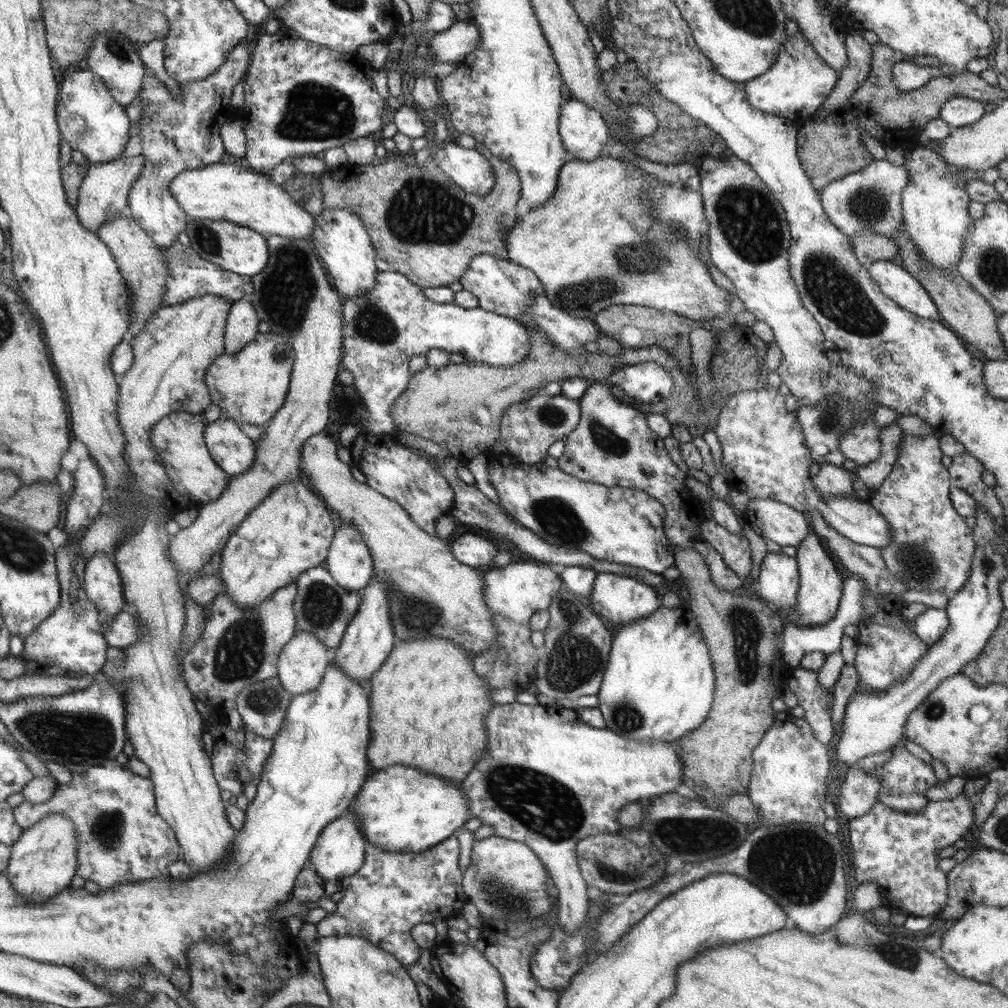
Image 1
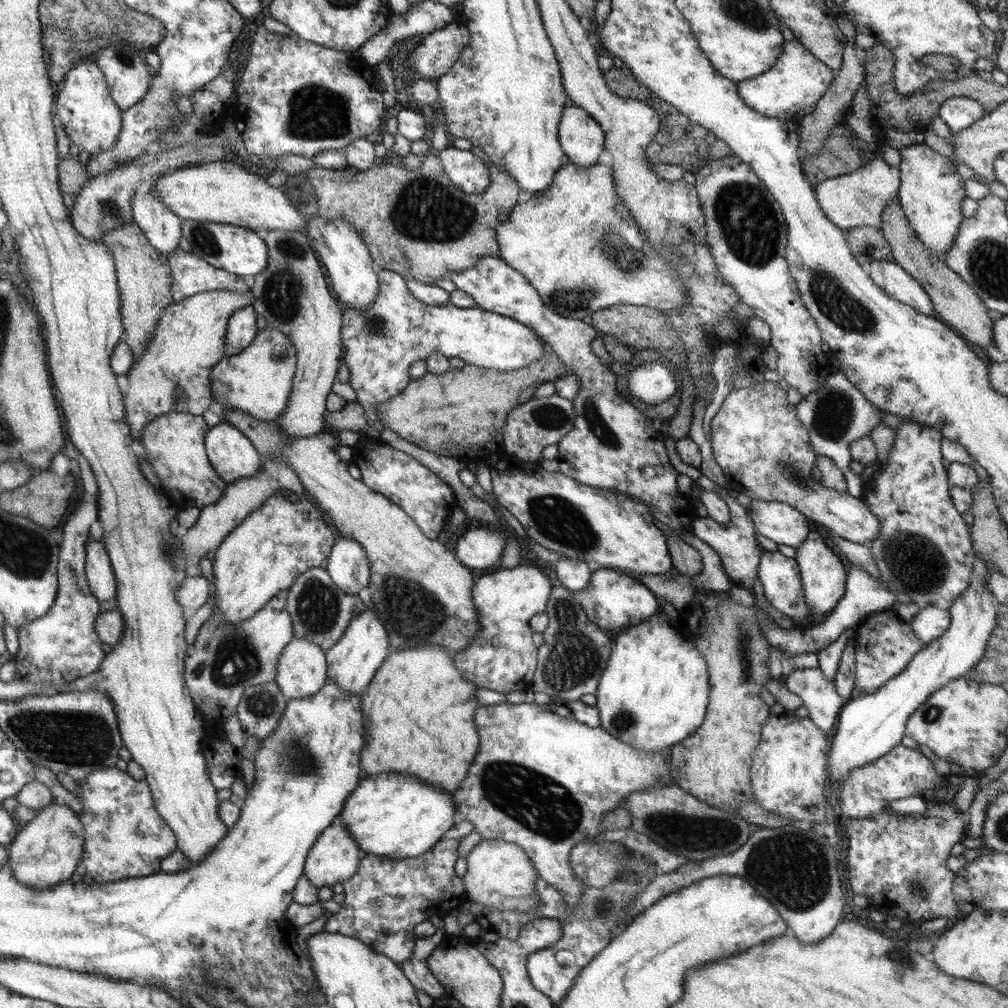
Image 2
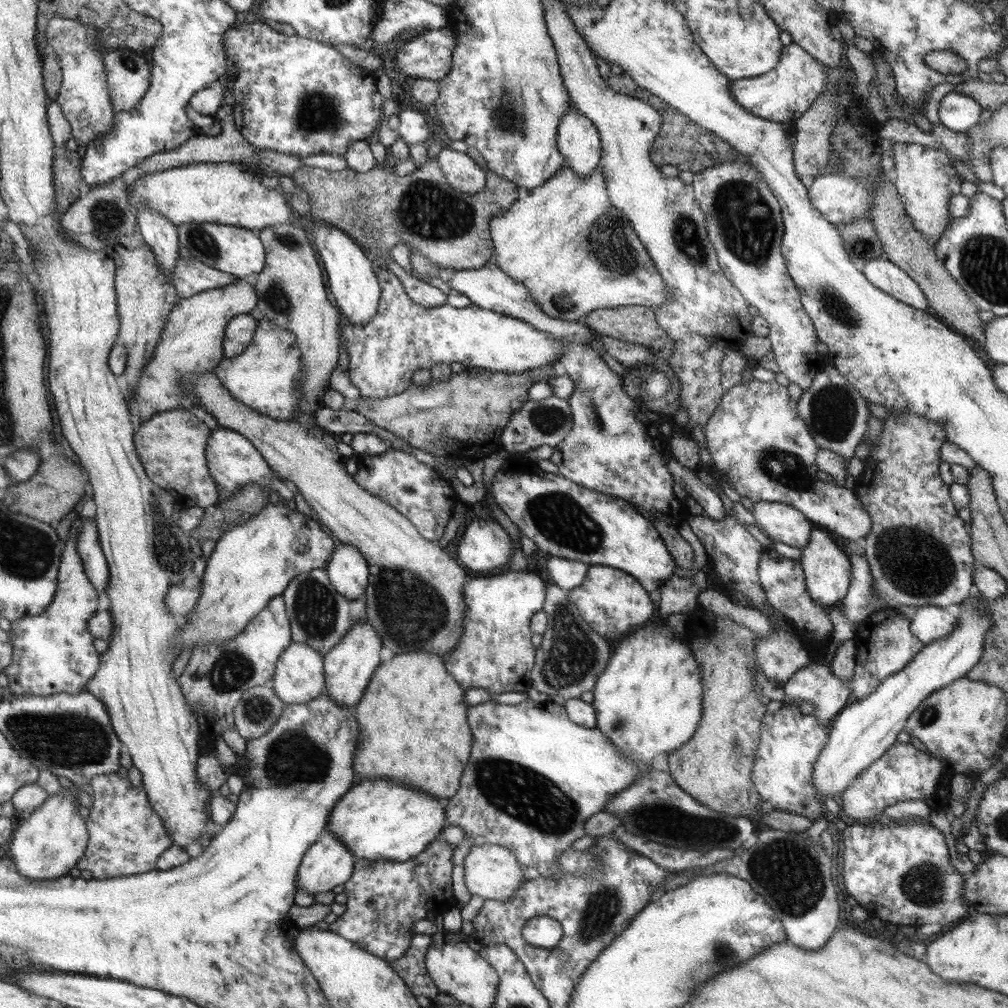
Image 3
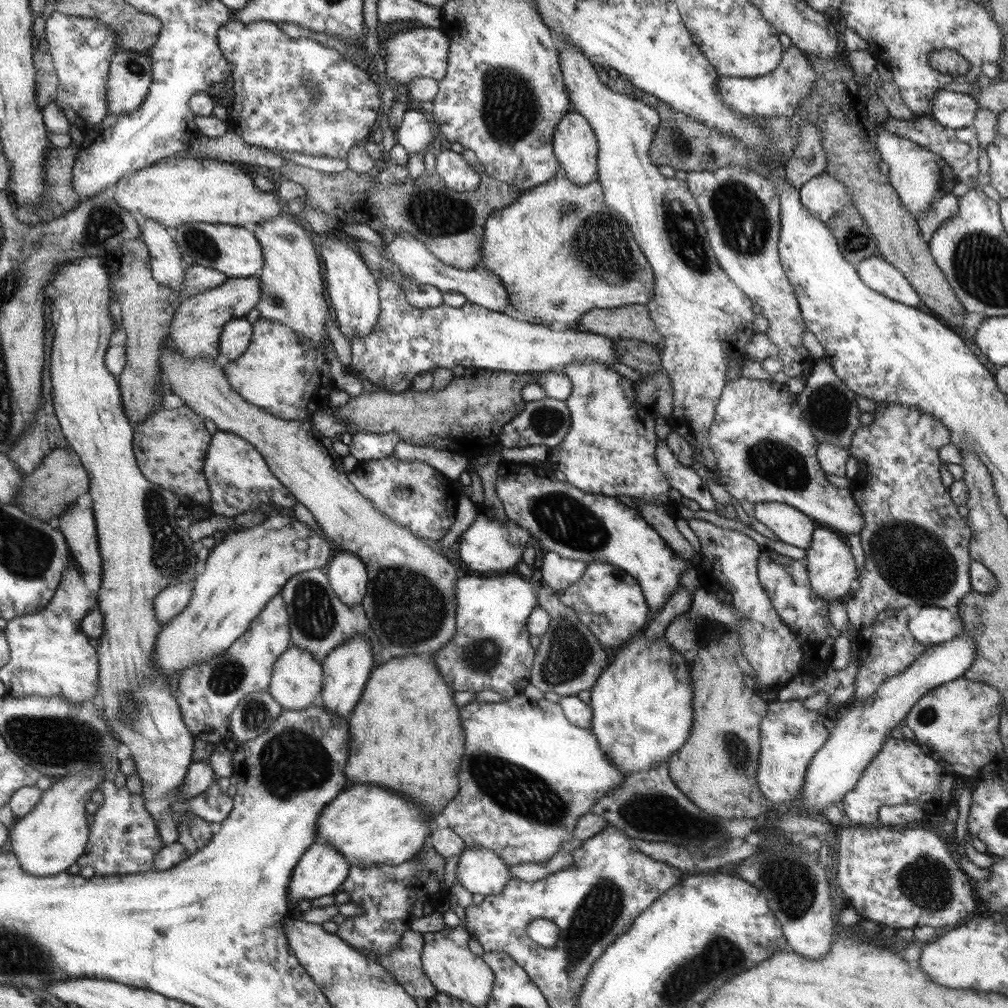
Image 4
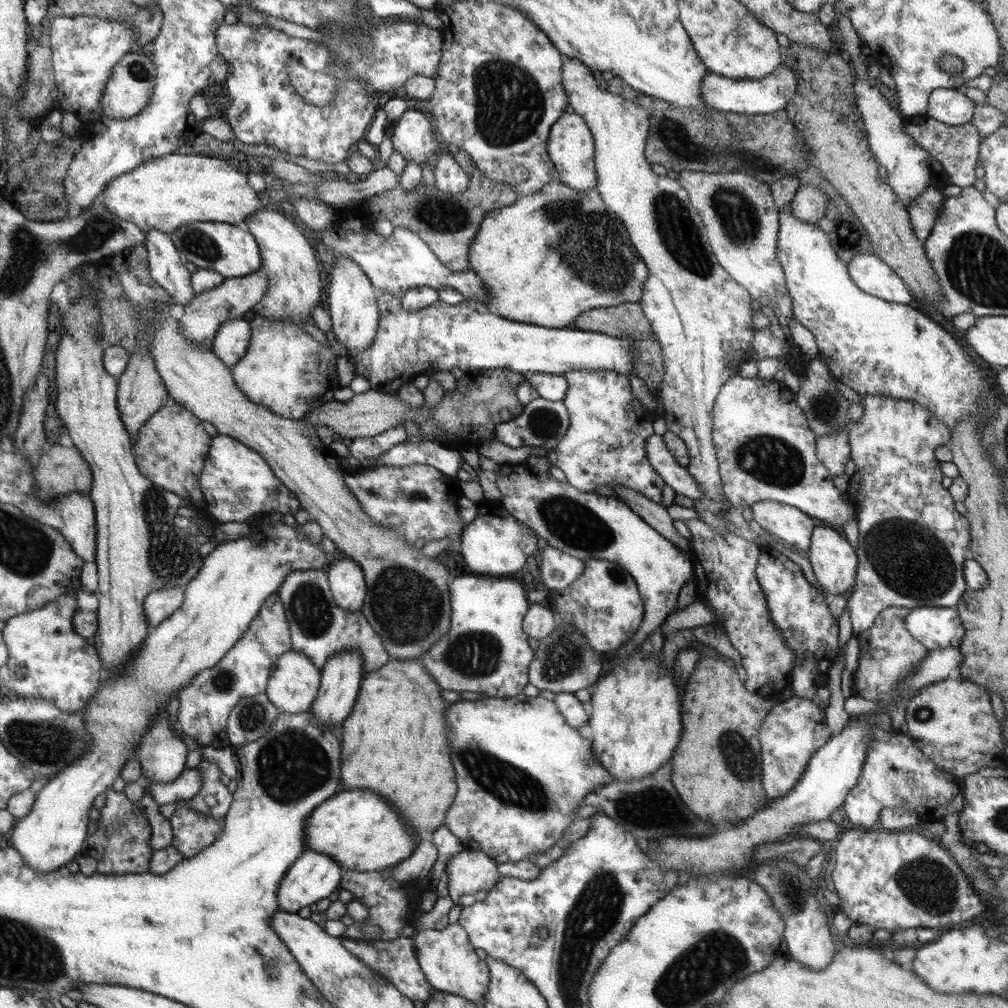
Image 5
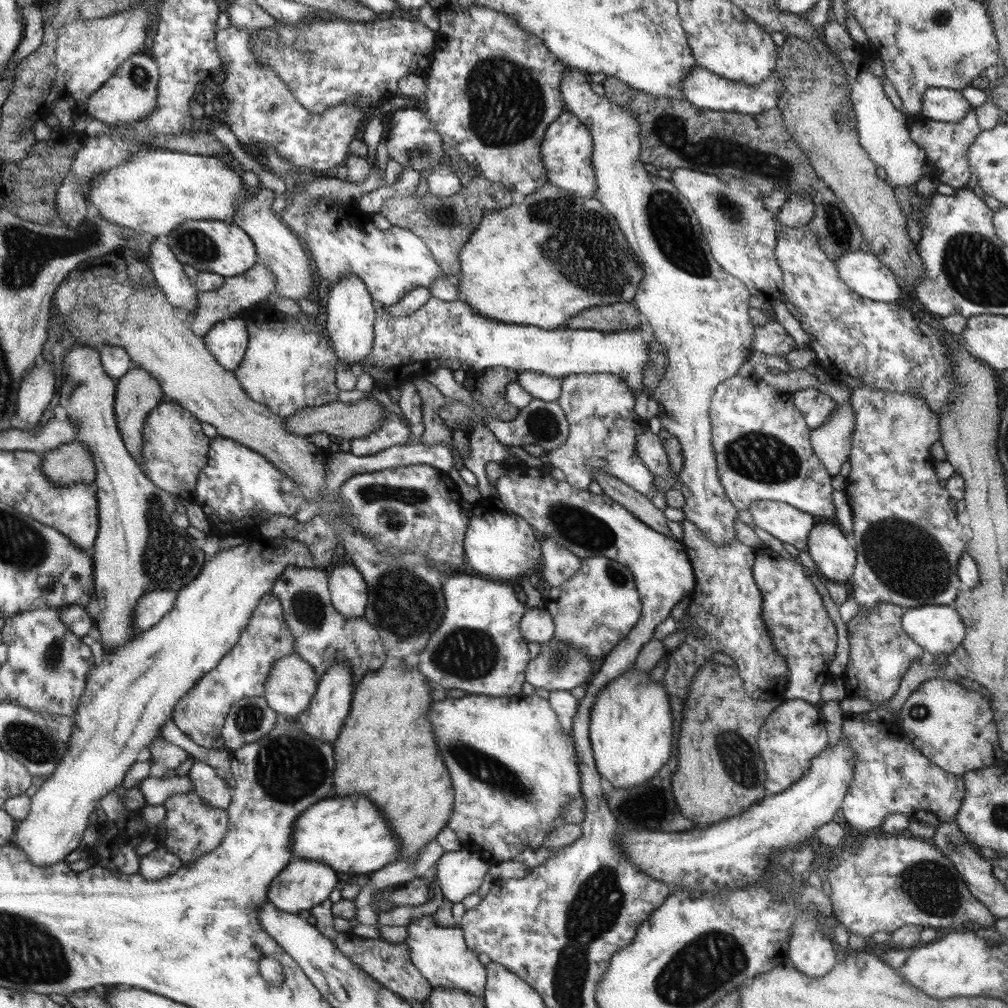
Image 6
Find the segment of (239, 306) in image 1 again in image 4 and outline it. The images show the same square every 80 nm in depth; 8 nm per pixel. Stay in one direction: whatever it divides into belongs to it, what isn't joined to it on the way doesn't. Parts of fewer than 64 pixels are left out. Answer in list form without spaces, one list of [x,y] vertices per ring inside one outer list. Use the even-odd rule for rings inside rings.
[[[246,317],[229,320],[221,332],[220,352],[216,359],[226,366],[230,361],[241,358],[252,338],[253,324]]]

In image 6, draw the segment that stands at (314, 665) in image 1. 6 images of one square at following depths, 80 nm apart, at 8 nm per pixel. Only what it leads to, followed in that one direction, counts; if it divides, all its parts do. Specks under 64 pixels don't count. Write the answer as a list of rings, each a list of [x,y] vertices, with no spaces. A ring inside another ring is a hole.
[[[295,653],[275,662],[263,697],[280,717],[297,717],[308,710],[319,682],[313,665]]]

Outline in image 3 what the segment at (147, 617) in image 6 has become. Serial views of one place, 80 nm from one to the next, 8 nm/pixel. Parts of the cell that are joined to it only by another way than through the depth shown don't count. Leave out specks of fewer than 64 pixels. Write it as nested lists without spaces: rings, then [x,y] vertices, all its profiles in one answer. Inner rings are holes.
[[[194,576],[188,580],[183,580],[170,589],[165,604],[168,604],[170,612],[173,612],[174,616],[183,616],[185,618],[190,611],[196,608],[200,596],[201,579]]]

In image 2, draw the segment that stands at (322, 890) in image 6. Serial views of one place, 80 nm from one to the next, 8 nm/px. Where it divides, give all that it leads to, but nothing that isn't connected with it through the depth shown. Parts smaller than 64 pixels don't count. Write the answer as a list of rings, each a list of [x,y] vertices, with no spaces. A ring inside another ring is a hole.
[[[340,818],[332,823],[325,831],[321,832],[320,838],[314,843],[312,851],[306,860],[305,876],[310,885],[316,889],[332,887],[339,889],[339,885],[347,879],[353,879],[361,866],[361,858],[364,855],[356,840],[351,837],[349,830],[342,824]]]

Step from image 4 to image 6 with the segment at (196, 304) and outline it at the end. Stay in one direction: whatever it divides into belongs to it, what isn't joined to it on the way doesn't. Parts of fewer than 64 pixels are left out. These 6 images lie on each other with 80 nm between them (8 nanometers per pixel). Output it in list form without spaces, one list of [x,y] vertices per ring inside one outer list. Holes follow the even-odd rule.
[[[256,263],[248,271],[241,275],[227,277],[225,283],[218,290],[210,292],[200,292],[197,295],[198,307],[192,316],[188,317],[191,322],[191,328],[198,336],[203,336],[212,328],[214,323],[226,319],[236,319],[240,311],[258,305],[266,301],[269,296],[277,290],[278,280],[274,272],[265,264]]]

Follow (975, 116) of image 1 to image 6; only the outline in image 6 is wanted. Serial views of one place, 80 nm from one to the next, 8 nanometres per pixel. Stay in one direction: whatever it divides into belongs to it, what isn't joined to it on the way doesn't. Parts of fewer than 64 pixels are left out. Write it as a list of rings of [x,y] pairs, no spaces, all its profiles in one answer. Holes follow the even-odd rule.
[[[927,88],[922,93],[919,118],[940,122],[960,122],[973,107],[961,91],[948,88]]]

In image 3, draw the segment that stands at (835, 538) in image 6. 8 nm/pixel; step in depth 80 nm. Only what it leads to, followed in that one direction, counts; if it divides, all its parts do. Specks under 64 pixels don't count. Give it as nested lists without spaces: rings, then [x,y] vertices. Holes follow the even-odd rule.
[[[812,530],[808,544],[801,548],[799,560],[805,574],[805,583],[810,596],[822,607],[840,607],[851,581],[852,565],[848,555],[834,541],[829,531]]]

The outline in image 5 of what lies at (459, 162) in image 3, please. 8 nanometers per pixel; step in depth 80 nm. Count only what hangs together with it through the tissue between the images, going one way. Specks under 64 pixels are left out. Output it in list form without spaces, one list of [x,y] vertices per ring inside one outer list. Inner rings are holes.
[[[450,152],[439,153],[434,160],[433,172],[436,180],[434,186],[440,188],[442,192],[456,194],[466,191],[470,178],[466,170],[454,159],[454,154]]]

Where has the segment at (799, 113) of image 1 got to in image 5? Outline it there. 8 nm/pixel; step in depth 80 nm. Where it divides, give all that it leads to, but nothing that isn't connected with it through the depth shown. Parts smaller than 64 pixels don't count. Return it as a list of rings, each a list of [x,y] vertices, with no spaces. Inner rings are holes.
[[[784,63],[760,80],[731,79],[708,71],[699,86],[699,91],[703,101],[715,110],[741,115],[769,115],[785,110],[786,103],[796,92],[798,79],[797,72]]]

